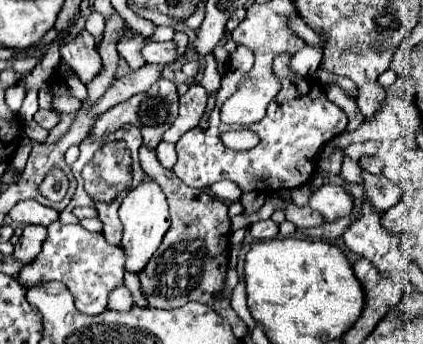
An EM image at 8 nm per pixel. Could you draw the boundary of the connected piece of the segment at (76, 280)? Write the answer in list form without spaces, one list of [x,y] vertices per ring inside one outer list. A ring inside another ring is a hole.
[[[59,221],[47,225],[47,239],[41,253],[23,267],[19,281],[25,287],[57,279],[65,283],[75,297],[75,307],[85,315],[97,315],[107,307],[107,295],[123,283],[125,253],[121,247],[109,245],[103,233],[85,231],[77,225],[63,225]]]

